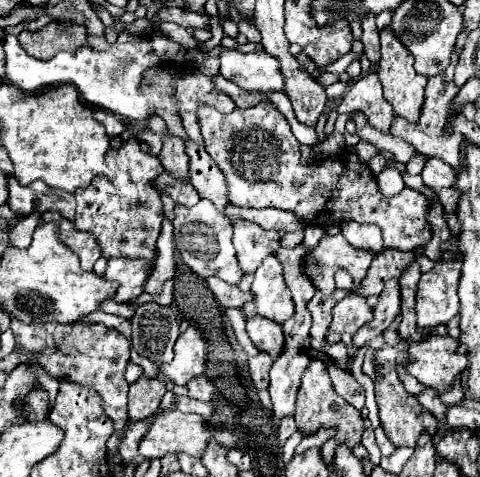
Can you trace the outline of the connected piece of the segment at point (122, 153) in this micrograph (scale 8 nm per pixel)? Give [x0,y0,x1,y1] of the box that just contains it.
[76,141,164,259]

